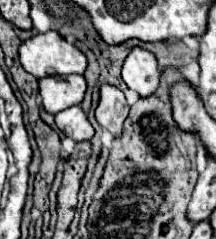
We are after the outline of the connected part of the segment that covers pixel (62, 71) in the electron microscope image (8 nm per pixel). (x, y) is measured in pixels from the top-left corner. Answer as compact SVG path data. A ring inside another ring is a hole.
M55 31L37 33L23 41L19 47L19 59L25 71L37 79L83 73L87 69L87 57Z

